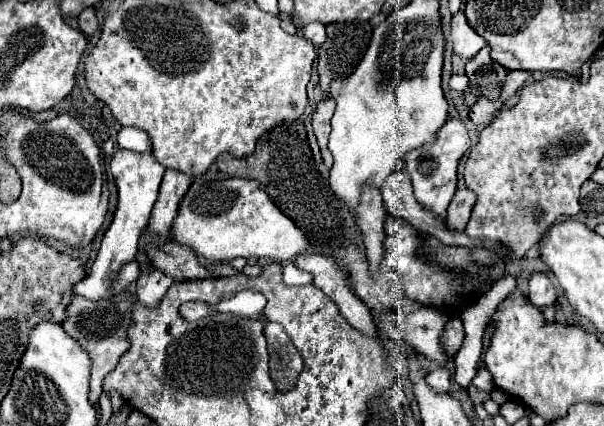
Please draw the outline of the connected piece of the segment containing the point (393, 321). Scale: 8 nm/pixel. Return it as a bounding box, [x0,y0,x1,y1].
[373,307,449,365]

